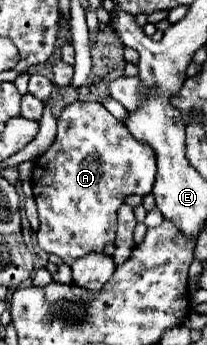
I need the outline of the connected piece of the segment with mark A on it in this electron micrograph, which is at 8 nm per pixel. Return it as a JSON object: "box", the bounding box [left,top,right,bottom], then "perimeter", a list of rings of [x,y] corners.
{"box":[32,102,156,266],"perimeter":[[[74,102],[68,104],[58,118],[58,134],[52,146],[34,160],[32,192],[38,204],[40,230],[38,244],[56,254],[64,264],[72,266],[92,250],[104,250],[116,236],[116,212],[130,194],[150,194],[156,178],[156,158],[150,146],[136,142],[130,130],[118,122],[100,102]]]}

